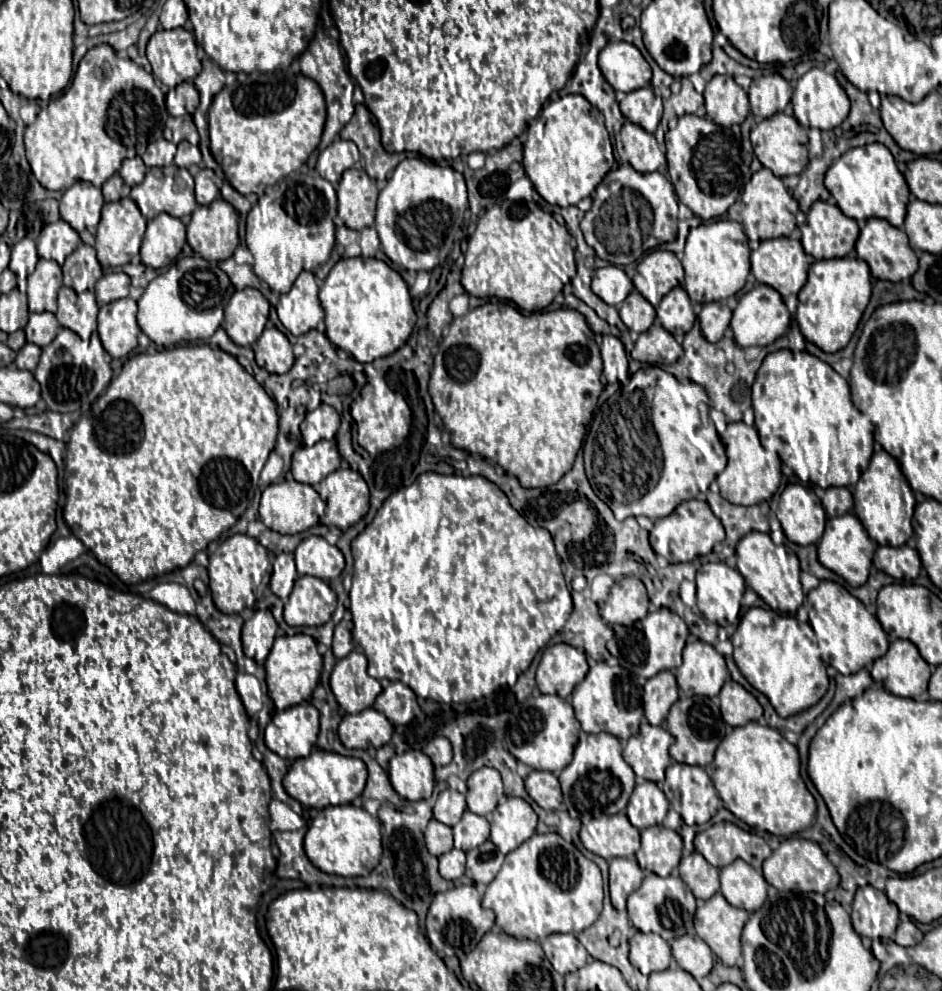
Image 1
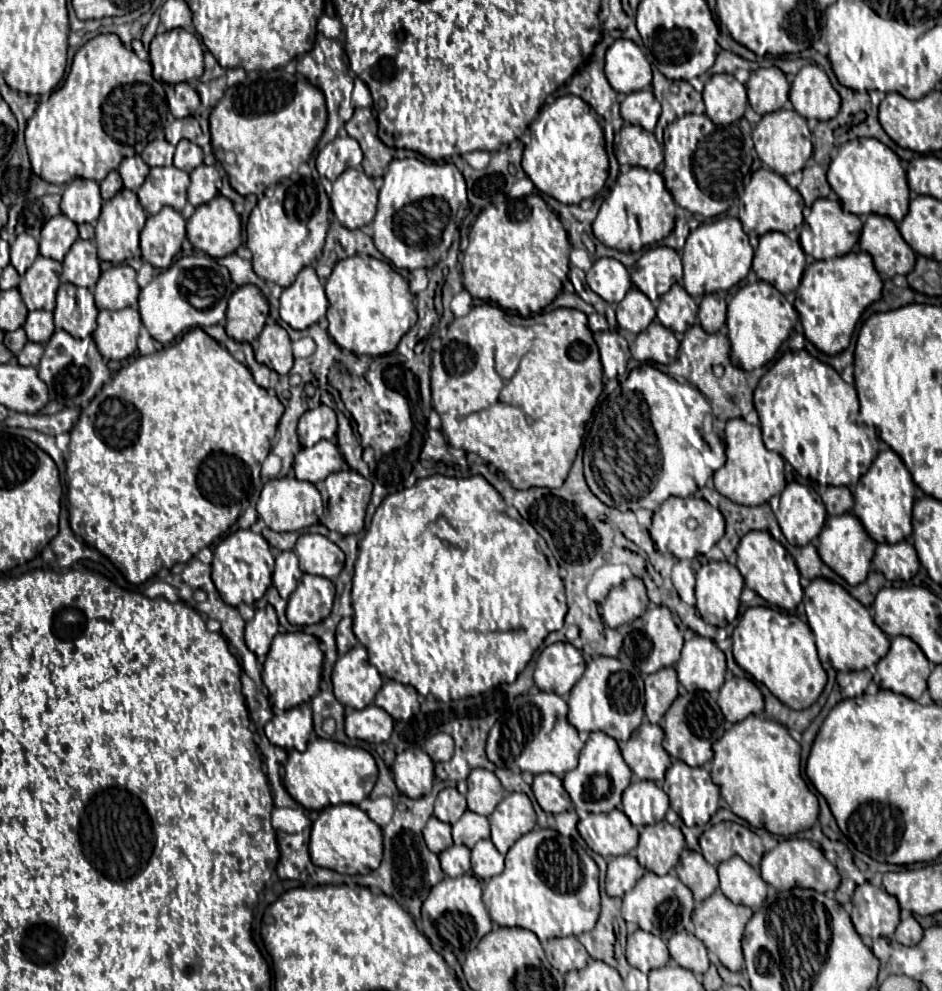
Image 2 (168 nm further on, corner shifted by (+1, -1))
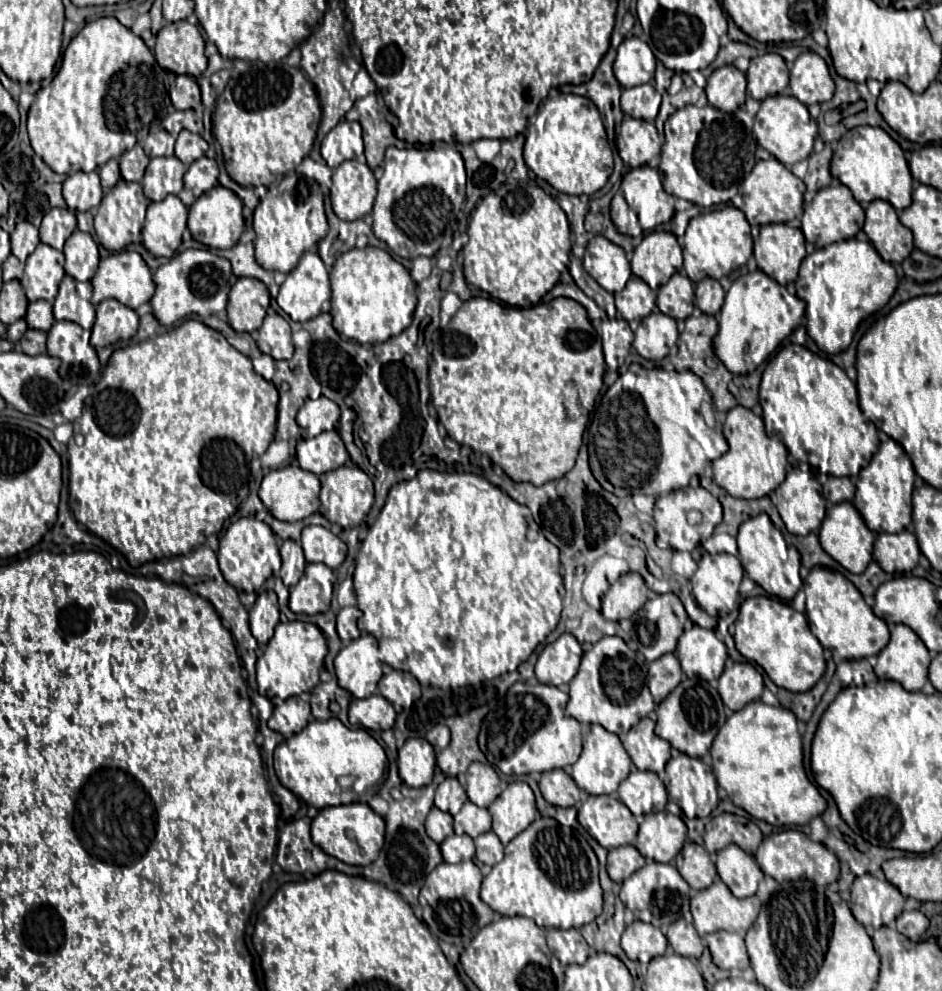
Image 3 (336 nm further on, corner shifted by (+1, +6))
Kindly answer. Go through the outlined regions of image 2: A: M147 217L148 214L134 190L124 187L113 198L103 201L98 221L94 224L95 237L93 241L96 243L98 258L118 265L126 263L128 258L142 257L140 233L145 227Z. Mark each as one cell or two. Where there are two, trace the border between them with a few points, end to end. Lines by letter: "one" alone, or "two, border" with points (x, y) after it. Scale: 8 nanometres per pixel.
A: one

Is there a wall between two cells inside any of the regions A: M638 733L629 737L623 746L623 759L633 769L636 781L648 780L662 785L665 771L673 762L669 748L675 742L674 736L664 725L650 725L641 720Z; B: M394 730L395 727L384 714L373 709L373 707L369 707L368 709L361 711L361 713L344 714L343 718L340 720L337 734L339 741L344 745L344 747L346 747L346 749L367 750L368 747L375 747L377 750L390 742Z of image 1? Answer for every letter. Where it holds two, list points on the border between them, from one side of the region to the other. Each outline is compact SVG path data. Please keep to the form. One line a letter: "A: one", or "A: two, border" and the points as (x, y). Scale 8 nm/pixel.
A: one
B: one

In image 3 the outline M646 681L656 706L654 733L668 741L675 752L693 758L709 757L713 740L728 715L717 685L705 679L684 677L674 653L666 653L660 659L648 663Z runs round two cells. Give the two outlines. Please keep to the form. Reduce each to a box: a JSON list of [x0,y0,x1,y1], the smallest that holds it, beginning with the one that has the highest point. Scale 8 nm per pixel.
[[646,653,683,706],[654,677,727,757]]

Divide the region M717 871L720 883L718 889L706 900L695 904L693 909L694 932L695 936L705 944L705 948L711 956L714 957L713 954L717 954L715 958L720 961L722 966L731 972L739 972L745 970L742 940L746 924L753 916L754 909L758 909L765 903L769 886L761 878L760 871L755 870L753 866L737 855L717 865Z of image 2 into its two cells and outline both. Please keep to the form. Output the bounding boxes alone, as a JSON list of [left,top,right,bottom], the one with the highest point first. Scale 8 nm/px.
[[717,856,769,909],[692,889,754,972]]

